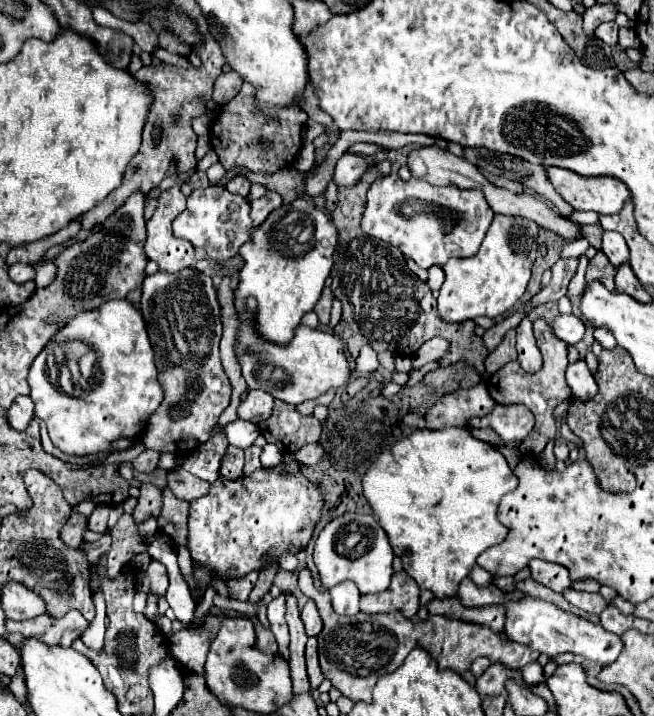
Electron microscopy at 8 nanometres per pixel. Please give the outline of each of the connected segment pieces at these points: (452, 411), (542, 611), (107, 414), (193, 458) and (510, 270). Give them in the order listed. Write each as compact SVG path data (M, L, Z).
M484 382L470 390L446 394L428 410L427 429L437 430L448 426L465 428L472 416L486 416L492 406L494 400Z
M526 596L518 602L508 602L506 610L508 612L506 612L504 632L514 642L534 646L534 650L538 650L546 656L556 656L562 652L574 652L574 654L584 656L590 662L600 664L600 666L610 666L620 656L620 650L622 650L622 638L620 636L604 630L600 624L594 624L586 618L564 612L550 602Z
M110 300L98 310L78 314L56 336L58 340L54 342L80 340L90 344L96 352L96 366L102 376L94 390L84 398L76 398L64 394L50 382L46 366L48 346L34 360L28 374L30 398L36 404L36 418L46 422L54 446L64 454L86 456L108 450L118 438L138 438L148 416L162 400L162 388L156 380L158 370L154 366L154 354L140 310L128 300Z
M218 432L214 438L204 442L204 446L196 448L188 458L184 458L182 468L206 482L216 482L220 478L220 462L226 448L228 440L224 432Z
M494 216L492 226L472 258L452 258L444 264L446 280L438 296L438 314L444 322L464 322L478 316L506 314L526 292L530 268L536 258L538 224L522 216Z

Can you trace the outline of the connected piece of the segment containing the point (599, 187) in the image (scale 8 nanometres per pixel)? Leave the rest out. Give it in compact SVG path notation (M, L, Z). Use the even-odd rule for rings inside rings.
M548 168L550 182L574 210L594 210L598 214L616 214L628 202L630 190L612 176L580 176L564 168Z

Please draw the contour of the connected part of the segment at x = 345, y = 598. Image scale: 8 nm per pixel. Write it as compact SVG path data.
M340 582L330 588L332 606L338 614L356 614L360 612L360 592L356 590L354 582Z

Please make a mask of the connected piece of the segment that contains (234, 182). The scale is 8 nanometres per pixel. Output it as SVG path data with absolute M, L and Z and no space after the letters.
M236 174L228 184L226 184L226 188L232 192L232 194L240 194L240 196L248 196L248 192L250 192L250 180L244 176L244 174Z

